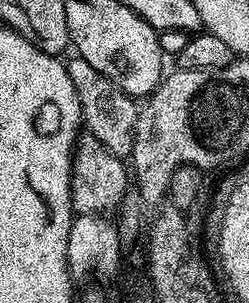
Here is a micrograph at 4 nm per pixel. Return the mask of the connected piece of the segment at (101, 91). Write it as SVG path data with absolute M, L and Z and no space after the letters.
M72 57L72 60L67 60L66 66L70 81L74 81L74 89L78 93L80 118L87 134L98 137L98 141L102 141L102 145L106 145L110 153L121 157L131 156L138 114L137 100L123 92L85 59Z

